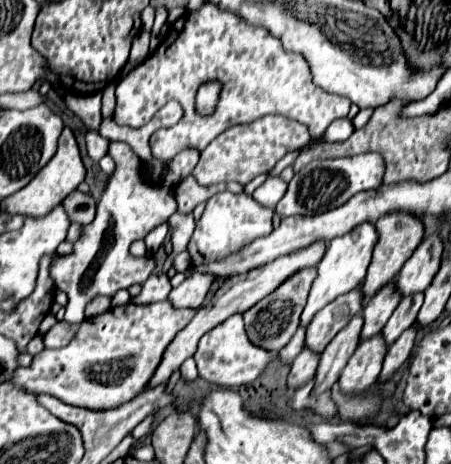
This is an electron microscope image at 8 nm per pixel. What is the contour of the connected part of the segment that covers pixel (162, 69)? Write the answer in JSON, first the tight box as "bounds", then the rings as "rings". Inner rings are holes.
{"bounds":[114,1,350,161],"rings":[[[208,1],[198,11],[186,11],[184,17],[174,21],[156,51],[118,83],[114,121],[118,125],[142,127],[172,99],[182,105],[182,119],[168,129],[158,129],[150,139],[154,157],[162,161],[170,161],[186,147],[202,151],[228,127],[256,121],[270,113],[308,125],[312,139],[316,139],[334,119],[346,117],[350,109],[346,97],[326,93],[312,83],[310,67],[300,53],[286,51],[266,29],[248,25],[234,13],[222,11]],[[210,79],[218,79],[224,85],[218,103],[220,113],[214,111],[210,117],[200,117],[194,109],[196,89]]]}

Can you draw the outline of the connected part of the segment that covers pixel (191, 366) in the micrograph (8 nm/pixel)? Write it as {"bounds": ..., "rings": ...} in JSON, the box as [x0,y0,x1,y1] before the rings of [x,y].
{"bounds":[180,359,198,381],"rings":[[[186,359],[186,361],[182,363],[180,375],[182,375],[184,381],[194,381],[194,379],[198,379],[198,369],[196,369],[194,359]]]}

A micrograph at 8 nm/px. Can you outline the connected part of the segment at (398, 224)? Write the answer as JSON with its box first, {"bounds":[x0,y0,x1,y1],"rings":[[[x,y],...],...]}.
{"bounds":[360,213,424,297],"rings":[[[390,213],[388,217],[382,217],[376,223],[376,233],[378,233],[378,243],[374,247],[374,255],[372,255],[372,263],[368,267],[366,279],[364,279],[362,287],[360,287],[364,297],[374,297],[376,291],[380,291],[384,285],[388,285],[400,273],[404,263],[412,257],[414,249],[420,245],[422,235],[424,235],[424,225],[414,215]]]}

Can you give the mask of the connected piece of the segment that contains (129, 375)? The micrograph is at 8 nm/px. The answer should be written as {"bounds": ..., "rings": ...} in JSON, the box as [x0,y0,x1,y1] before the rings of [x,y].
{"bounds":[10,299,196,409],"rings":[[[168,299],[150,305],[112,307],[102,315],[84,319],[76,337],[62,349],[44,349],[30,367],[18,367],[10,383],[28,393],[46,393],[68,405],[110,409],[144,391],[158,367],[166,345],[194,317],[196,309],[178,309]]]}

